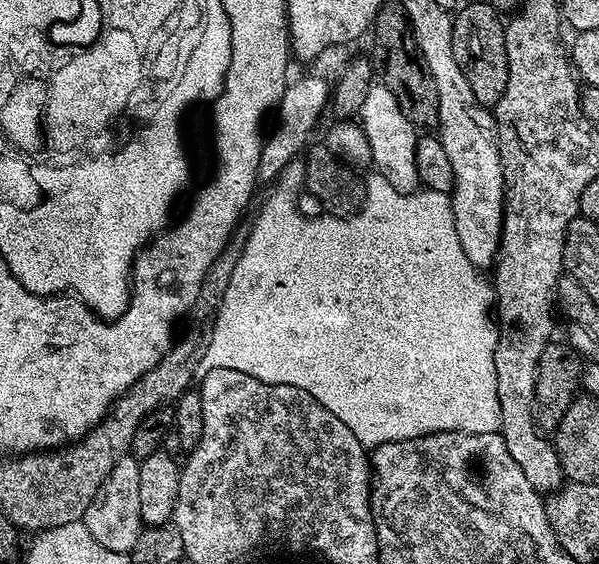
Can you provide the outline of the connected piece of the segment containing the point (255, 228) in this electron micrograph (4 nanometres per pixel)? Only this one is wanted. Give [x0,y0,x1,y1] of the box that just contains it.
[200,157,500,449]

